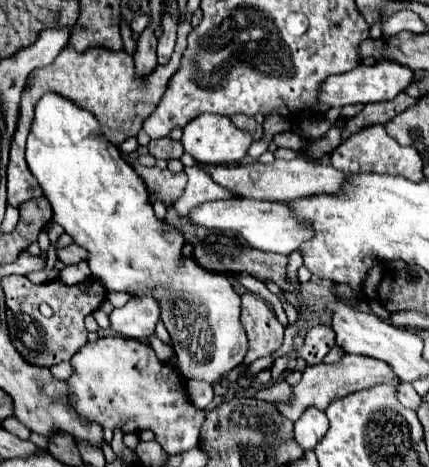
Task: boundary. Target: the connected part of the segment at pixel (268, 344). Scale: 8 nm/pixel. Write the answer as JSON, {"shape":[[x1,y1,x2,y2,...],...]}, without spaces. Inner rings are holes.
{"shape":[[245,292,241,300,241,324,249,338,249,350,243,364,251,364,257,358,273,354,283,344,283,326,263,298]]}

